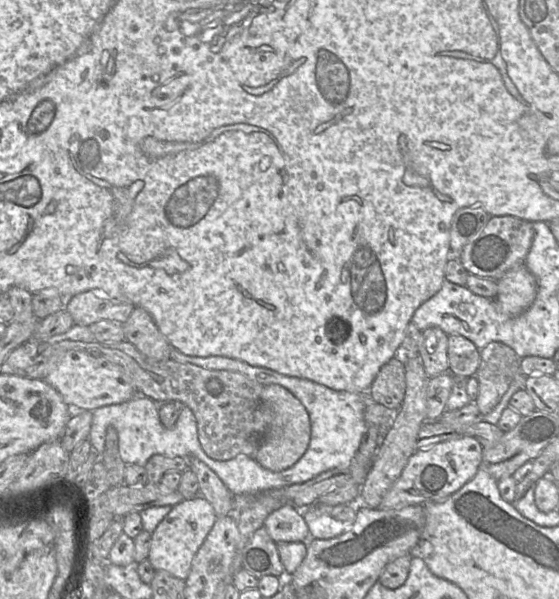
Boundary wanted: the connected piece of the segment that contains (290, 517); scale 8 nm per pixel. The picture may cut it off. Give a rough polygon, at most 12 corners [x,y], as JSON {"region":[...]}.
{"region":[[287,503],[263,525],[276,542],[303,542],[310,534],[301,509]]}

